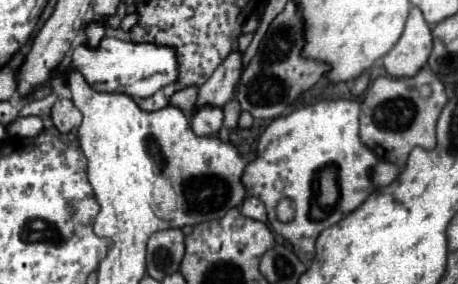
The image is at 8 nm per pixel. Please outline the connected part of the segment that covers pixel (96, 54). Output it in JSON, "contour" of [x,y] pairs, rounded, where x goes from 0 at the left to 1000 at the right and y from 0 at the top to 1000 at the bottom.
{"contour":[[[227,134],[214,169],[170,162],[157,190],[157,239],[170,239],[188,289],[218,324],[262,324],[288,345],[323,345],[354,303],[384,289],[389,275],[389,190],[376,162],[349,162],[328,148],[271,148],[258,134]]]}

